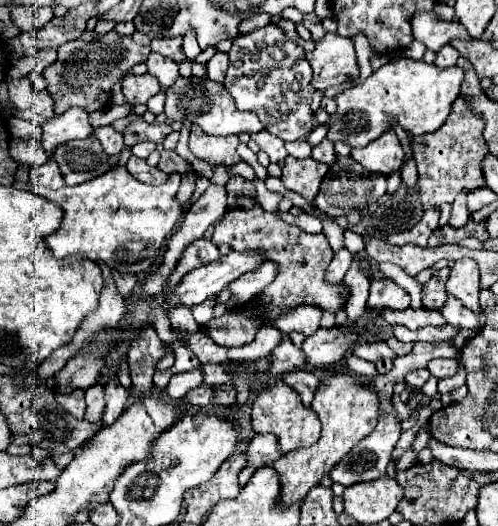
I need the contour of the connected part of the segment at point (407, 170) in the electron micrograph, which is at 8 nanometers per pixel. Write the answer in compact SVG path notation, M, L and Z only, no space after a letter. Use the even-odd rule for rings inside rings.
M410 158L404 166L402 166L402 182L404 186L416 186L416 180L418 180L418 172L416 172L416 164L414 164L414 158Z

